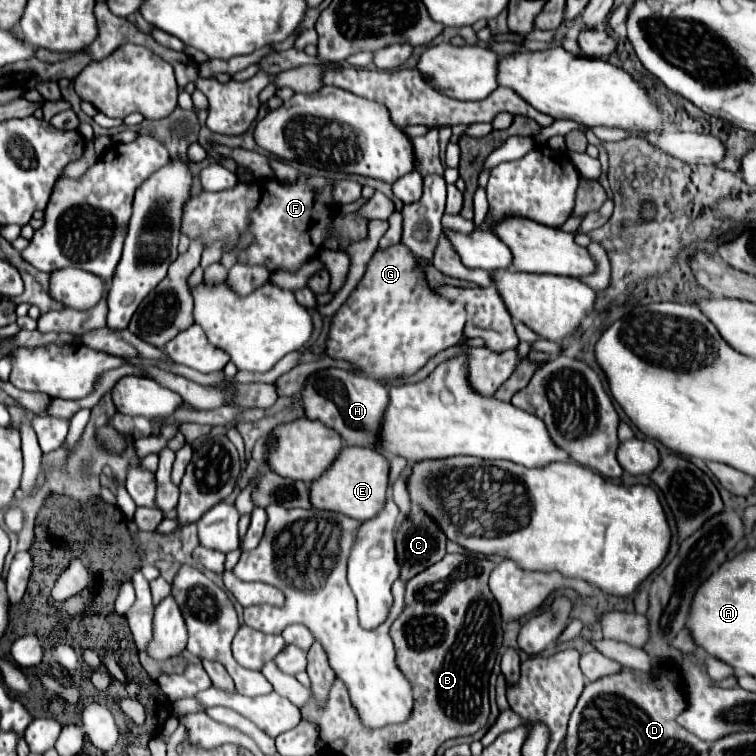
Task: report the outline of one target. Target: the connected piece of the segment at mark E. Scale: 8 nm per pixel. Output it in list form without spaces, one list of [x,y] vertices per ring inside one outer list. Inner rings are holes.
[[[344,446],[344,452],[338,454],[338,460],[330,464],[330,468],[310,484],[310,504],[318,510],[342,512],[356,520],[374,518],[384,502],[386,502],[386,486],[388,486],[388,460],[370,450],[370,448],[350,448]]]

